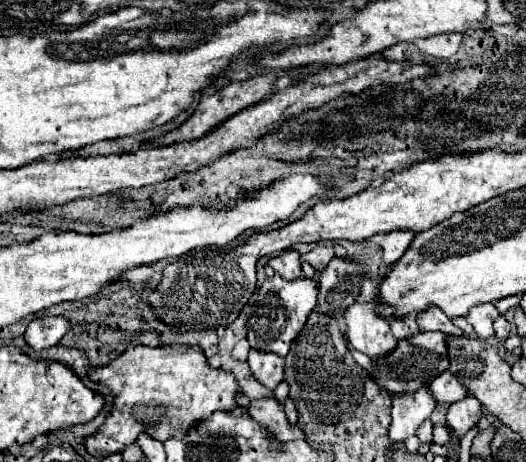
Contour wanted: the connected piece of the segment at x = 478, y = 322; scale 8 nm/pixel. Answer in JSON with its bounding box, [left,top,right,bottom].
[467,304,499,340]

